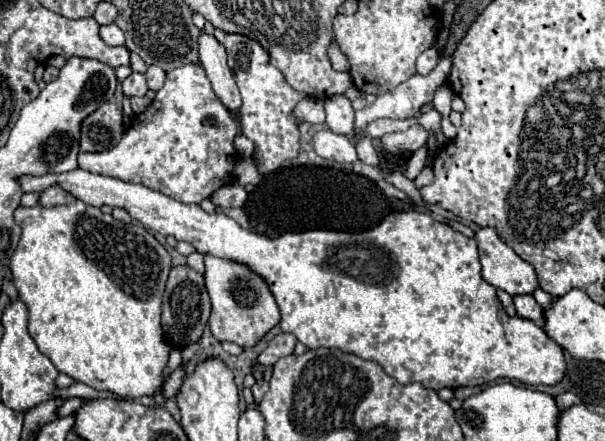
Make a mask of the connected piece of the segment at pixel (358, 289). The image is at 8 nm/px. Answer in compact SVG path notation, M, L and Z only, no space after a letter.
M76 168L72 172L64 172L64 174L46 174L46 176L22 176L20 178L22 182L22 190L24 192L44 192L46 188L50 188L52 184L60 184L66 192L72 192L78 200L86 202L86 204L92 204L92 206L102 206L102 204L108 204L112 208L124 208L134 220L142 222L146 228L150 230L156 230L164 236L174 236L176 240L186 240L190 242L196 252L200 254L212 254L212 256L218 256L218 258L224 258L224 260L234 260L238 264L244 264L248 266L252 272L256 272L258 276L262 276L272 292L272 296L276 298L276 304L280 308L280 314L282 314L282 320L280 320L280 328L282 332L290 332L294 334L306 348L320 348L320 346L328 346L328 348L340 348L344 352L352 352L352 354L358 354L366 360L376 360L392 378L396 378L400 384L412 384L412 382L418 382L418 384L424 384L426 388L432 388L432 390L440 390L440 388L460 388L460 386L482 386L482 384L488 384L488 382L494 382L498 378L510 378L510 380L520 380L524 384L532 384L532 386L552 386L556 382L562 380L564 376L564 352L562 348L540 328L536 326L532 320L526 320L526 318L520 318L520 316L508 316L496 296L496 288L492 284L488 284L480 270L480 258L478 258L478 246L476 246L476 240L472 238L466 238L464 234L452 230L448 224L442 224L438 220L434 220L430 214L424 214L424 212L418 212L418 210L400 210L400 212L390 212L376 228L370 228L368 232L332 232L332 230L306 230L306 232L284 232L276 238L268 238L268 236L262 236L262 234L256 234L256 232L250 232L250 230L244 230L238 222L234 222L230 216L222 214L222 212L214 212L214 214L208 214L204 212L198 204L182 204L178 200L172 200L170 196L164 196L162 192L156 192L156 190L150 190L150 188L144 188L142 184L128 184L128 182L122 182L122 180L116 180L116 178L110 178L110 176L100 176L100 174L92 174L88 170L82 170L82 168Z

